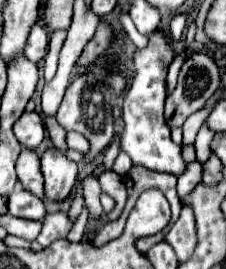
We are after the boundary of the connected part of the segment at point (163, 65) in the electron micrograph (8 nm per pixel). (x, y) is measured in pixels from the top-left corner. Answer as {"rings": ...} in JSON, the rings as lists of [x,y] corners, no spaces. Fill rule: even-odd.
{"rings":[[[162,28],[148,34],[146,48],[134,54],[134,76],[122,100],[124,132],[122,132],[122,150],[132,158],[134,164],[140,164],[154,172],[166,172],[180,176],[186,170],[182,150],[170,138],[170,128],[164,122],[164,100],[166,100],[166,72],[172,64],[174,50],[172,42]]]}

